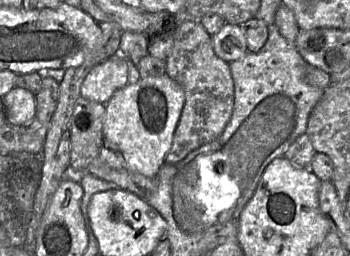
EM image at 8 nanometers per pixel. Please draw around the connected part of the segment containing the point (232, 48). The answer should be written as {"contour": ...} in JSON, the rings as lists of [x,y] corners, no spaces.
{"contour":[[[226,22],[211,39],[215,54],[227,63],[237,61],[247,52],[245,34],[240,25]]]}

